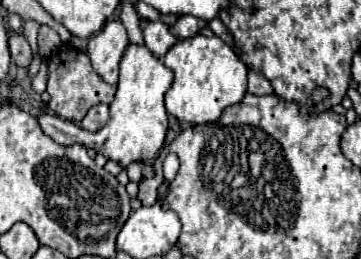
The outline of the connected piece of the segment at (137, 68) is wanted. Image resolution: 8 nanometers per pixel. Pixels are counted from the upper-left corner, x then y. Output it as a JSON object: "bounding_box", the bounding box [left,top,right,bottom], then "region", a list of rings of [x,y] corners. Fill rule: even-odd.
{"bounding_box":[36,45,174,167],"region":[[[128,45],[122,59],[120,59],[118,91],[116,91],[114,101],[110,103],[110,111],[114,111],[114,115],[110,117],[106,127],[102,127],[100,131],[96,131],[92,135],[82,135],[82,129],[78,125],[74,125],[72,121],[64,121],[56,115],[40,113],[40,115],[36,115],[36,119],[38,119],[44,135],[48,135],[58,145],[70,147],[70,145],[78,143],[78,145],[84,145],[86,149],[94,149],[96,153],[106,155],[112,161],[120,161],[124,167],[130,165],[132,161],[148,161],[148,159],[154,159],[164,145],[164,137],[166,137],[166,131],[168,131],[168,115],[166,115],[166,109],[164,109],[164,95],[170,89],[172,81],[174,81],[174,71],[170,71],[158,57],[154,57],[146,45]]]}

